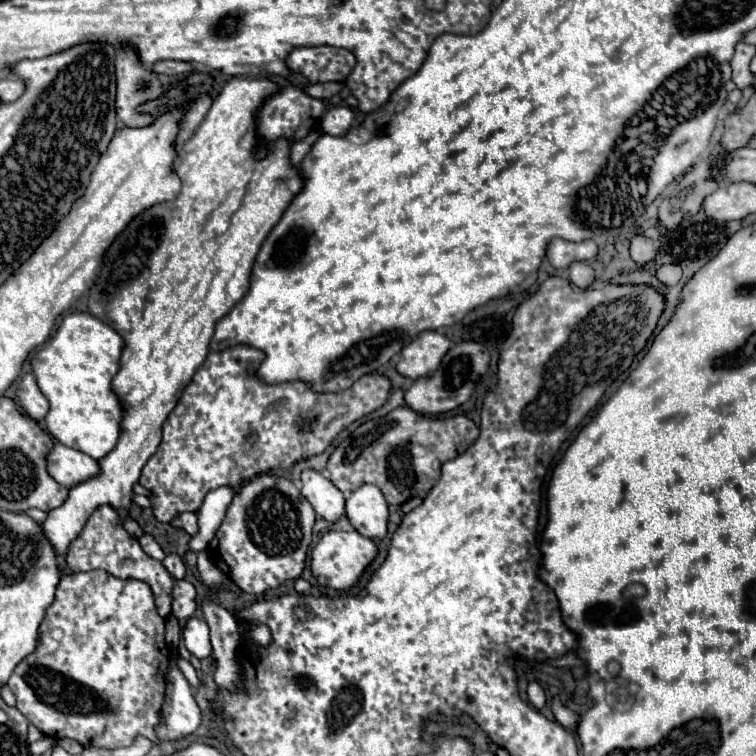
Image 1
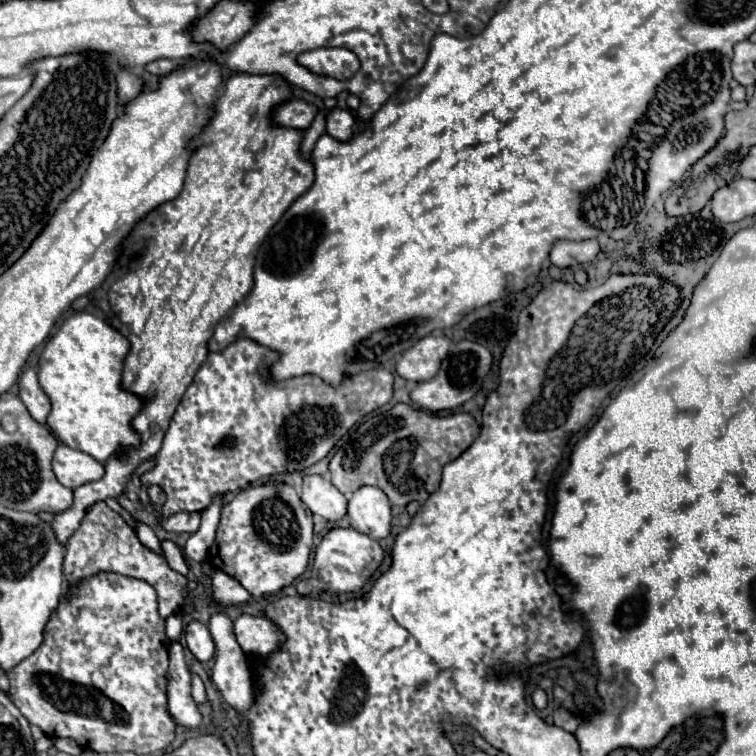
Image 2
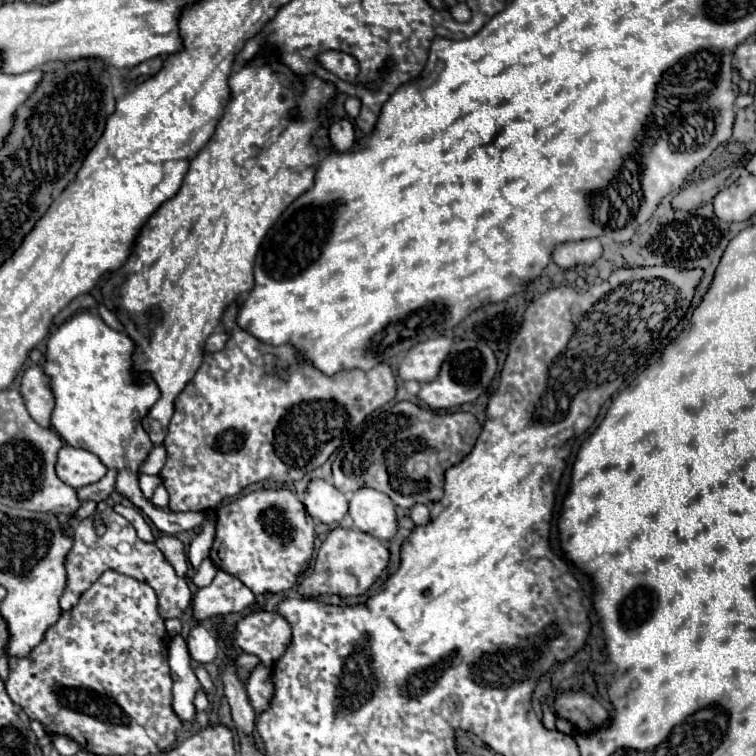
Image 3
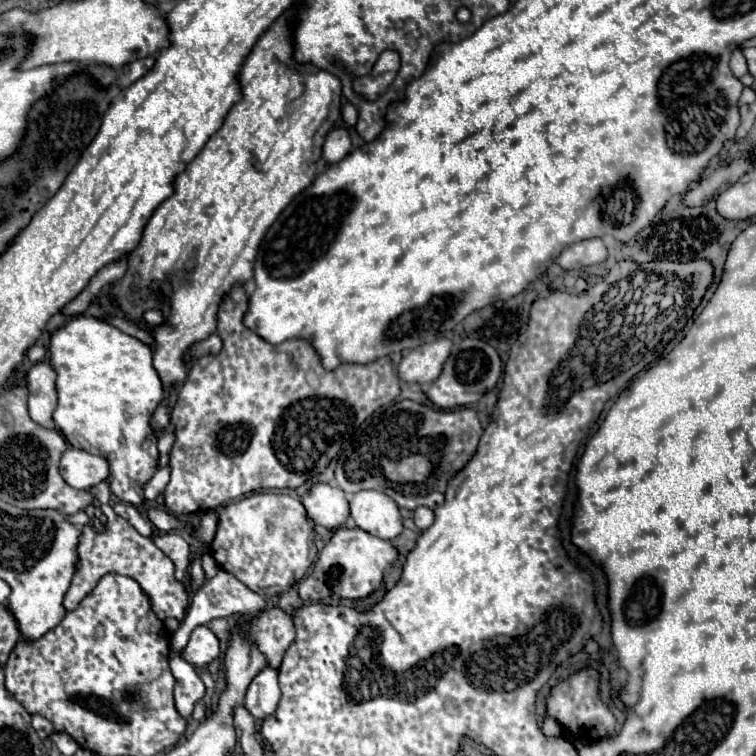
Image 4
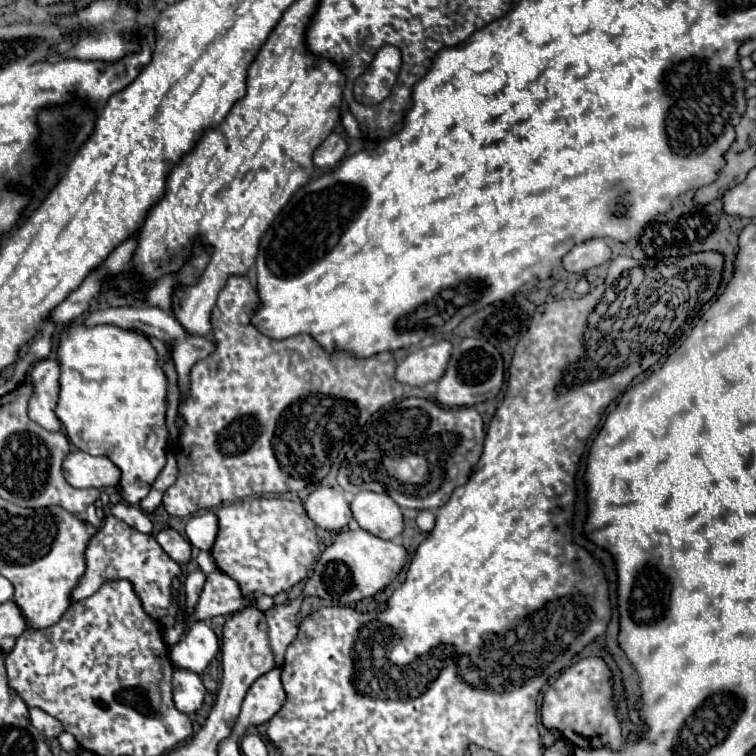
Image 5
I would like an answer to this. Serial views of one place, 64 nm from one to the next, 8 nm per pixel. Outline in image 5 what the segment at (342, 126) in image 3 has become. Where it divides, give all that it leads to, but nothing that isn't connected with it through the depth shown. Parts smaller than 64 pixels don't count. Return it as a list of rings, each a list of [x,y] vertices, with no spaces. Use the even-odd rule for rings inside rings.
[[[330,134],[314,152],[314,164],[320,168],[334,168],[346,154],[346,142],[338,134]]]

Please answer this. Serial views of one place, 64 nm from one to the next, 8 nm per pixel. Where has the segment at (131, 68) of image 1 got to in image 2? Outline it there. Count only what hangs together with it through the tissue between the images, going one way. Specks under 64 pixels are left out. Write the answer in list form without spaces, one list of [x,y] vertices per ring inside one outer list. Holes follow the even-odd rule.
[[[122,70],[118,74],[118,96],[120,96],[120,104],[136,98],[142,92],[142,78],[136,74],[130,74],[128,70]]]

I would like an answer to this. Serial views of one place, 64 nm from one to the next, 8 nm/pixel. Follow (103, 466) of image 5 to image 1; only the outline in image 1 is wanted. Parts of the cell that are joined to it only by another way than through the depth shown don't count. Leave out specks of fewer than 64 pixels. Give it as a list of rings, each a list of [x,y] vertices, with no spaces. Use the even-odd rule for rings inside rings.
[[[56,442],[52,452],[48,454],[48,472],[60,486],[74,488],[76,484],[80,484],[80,480],[98,476],[100,464],[88,454]]]

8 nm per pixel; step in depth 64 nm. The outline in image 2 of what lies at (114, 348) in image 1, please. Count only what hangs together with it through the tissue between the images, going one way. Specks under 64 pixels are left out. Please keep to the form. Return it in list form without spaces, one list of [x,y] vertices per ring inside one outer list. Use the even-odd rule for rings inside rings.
[[[76,312],[64,320],[60,330],[46,342],[42,356],[38,360],[38,378],[42,390],[52,400],[52,412],[48,414],[48,426],[54,436],[70,448],[82,450],[94,456],[98,462],[106,462],[128,448],[140,446],[140,434],[132,428],[132,420],[144,408],[144,398],[122,388],[124,356],[128,356],[128,338],[106,324],[102,318],[90,312]]]

